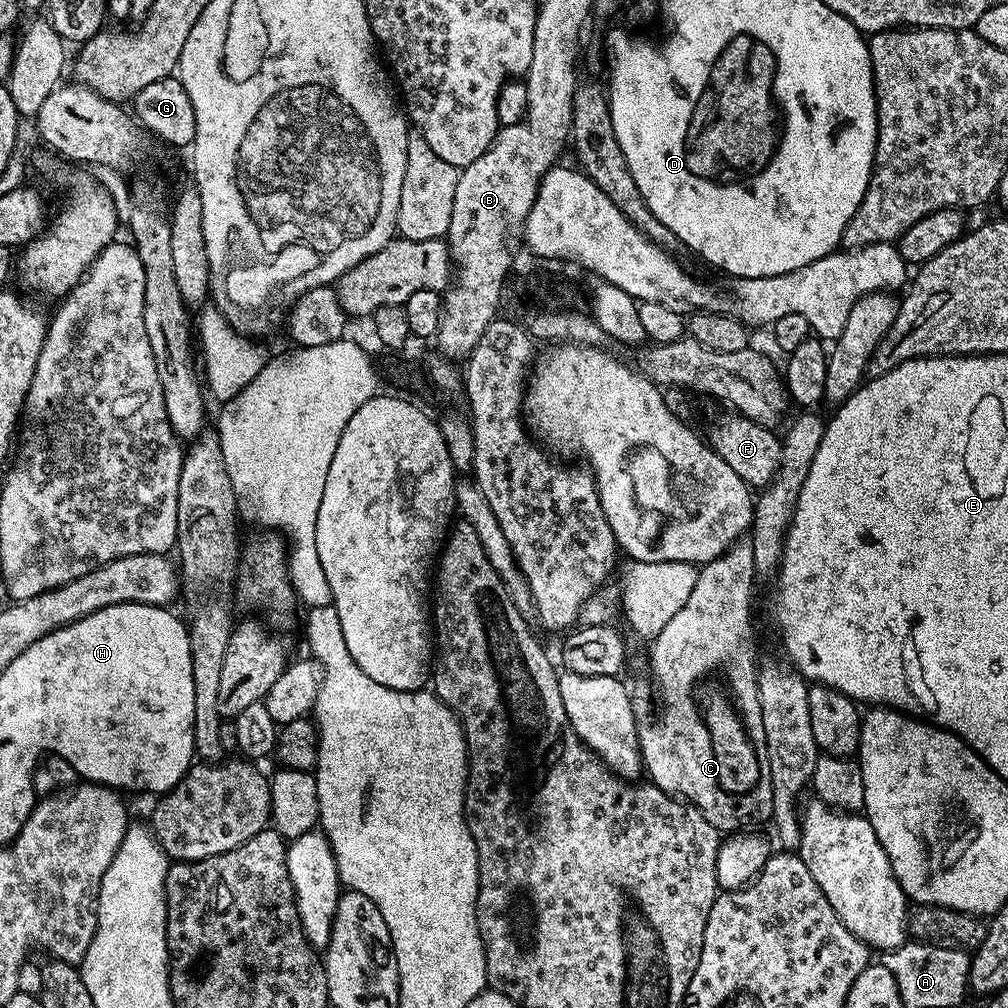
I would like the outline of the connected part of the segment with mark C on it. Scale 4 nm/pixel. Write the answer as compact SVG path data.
M741 538L728 551L723 552L716 560L703 565L698 571L698 582L694 582L694 591L686 601L686 606L666 622L662 634L651 641L652 672L656 675L656 684L660 687L660 700L664 705L660 708L657 720L639 721L640 729L640 759L643 771L648 772L647 779L657 784L663 792L670 792L677 798L683 798L701 812L721 834L738 832L741 829L755 829L764 819L772 816L772 779L770 778L770 758L766 746L766 729L762 727L762 706L758 698L758 655L756 656L756 632L752 629L752 587L758 583L756 567L754 566L754 550L751 539Z

